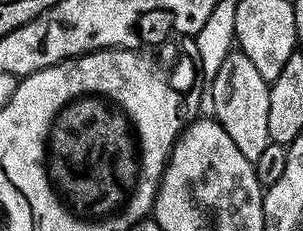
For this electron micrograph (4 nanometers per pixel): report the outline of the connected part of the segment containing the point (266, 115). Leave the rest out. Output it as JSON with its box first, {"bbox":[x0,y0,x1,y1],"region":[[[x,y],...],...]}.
{"bbox":[210,51,273,162],"region":[[[233,51],[222,63],[222,71],[214,79],[210,87],[212,93],[212,109],[214,120],[221,125],[234,139],[238,151],[246,155],[246,159],[256,162],[265,154],[266,149],[273,145],[270,139],[270,91],[271,84],[250,63],[250,59],[244,53]]]}

